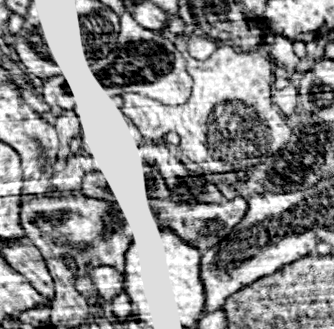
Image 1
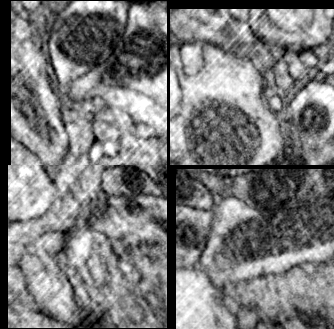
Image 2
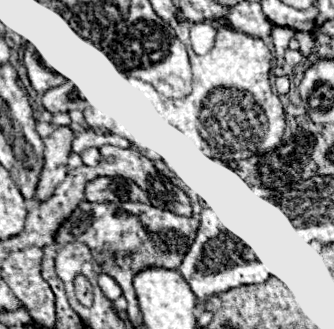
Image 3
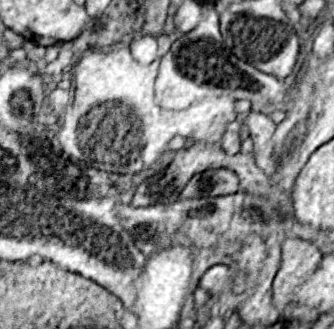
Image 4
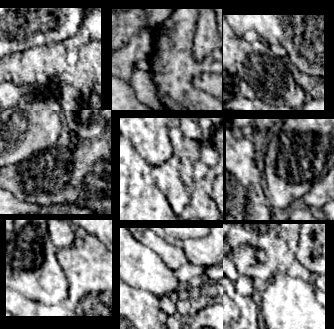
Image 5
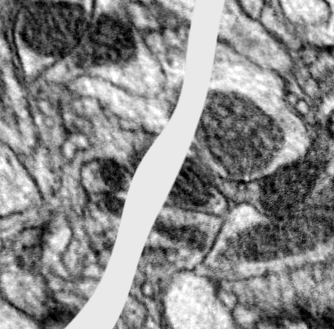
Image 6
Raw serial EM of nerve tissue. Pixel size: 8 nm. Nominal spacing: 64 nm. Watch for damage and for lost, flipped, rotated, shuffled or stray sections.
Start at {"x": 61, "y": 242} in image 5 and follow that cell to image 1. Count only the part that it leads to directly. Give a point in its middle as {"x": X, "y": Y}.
{"x": 147, "y": 16}

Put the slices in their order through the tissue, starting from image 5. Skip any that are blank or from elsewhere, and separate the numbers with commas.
5, 6, 2, 3, 4, 1

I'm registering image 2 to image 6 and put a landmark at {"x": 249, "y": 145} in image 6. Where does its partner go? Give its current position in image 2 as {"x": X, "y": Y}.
{"x": 230, "y": 145}

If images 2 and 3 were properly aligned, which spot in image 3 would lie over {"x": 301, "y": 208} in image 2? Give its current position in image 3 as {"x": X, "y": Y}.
{"x": 308, "y": 188}

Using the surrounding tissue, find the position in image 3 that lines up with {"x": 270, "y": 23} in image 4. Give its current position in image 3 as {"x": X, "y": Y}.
{"x": 77, "y": 9}

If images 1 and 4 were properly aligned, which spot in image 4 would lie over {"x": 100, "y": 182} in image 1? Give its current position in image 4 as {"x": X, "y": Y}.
{"x": 218, "y": 179}

